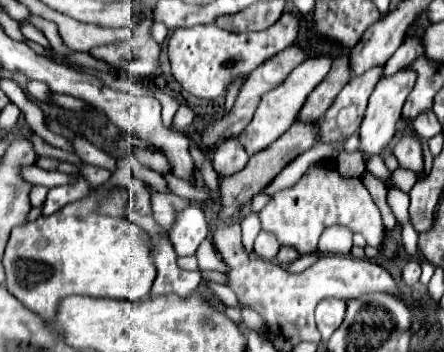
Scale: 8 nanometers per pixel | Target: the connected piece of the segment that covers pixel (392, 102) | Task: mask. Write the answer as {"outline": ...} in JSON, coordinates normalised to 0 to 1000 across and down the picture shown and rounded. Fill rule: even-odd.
{"outline":[[[901,196],[887,213],[856,224],[842,264],[833,270],[833,293],[829,293],[824,327],[820,327],[811,372],[806,372],[811,378],[811,429],[838,435],[838,440],[860,440],[865,435],[865,418],[874,412],[874,395],[883,395],[887,378],[892,378],[892,349],[901,338],[905,298],[910,298],[919,264],[928,259],[932,236],[937,236],[937,202],[932,196]]]}

